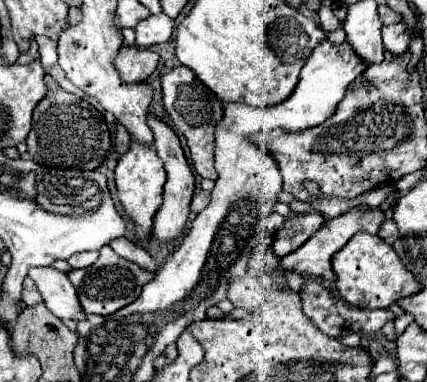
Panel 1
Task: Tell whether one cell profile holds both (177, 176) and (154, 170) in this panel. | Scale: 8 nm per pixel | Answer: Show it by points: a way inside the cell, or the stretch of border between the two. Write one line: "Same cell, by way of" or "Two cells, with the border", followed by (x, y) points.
Two cells, with the border (152, 238), (153, 220), (163, 203), (163, 186), (167, 179), (163, 161), (153, 148)

